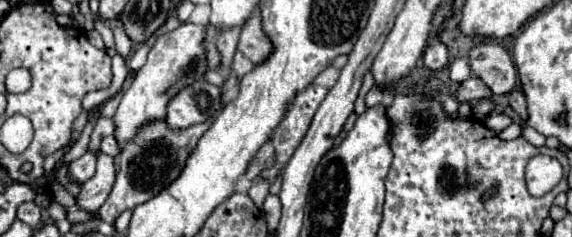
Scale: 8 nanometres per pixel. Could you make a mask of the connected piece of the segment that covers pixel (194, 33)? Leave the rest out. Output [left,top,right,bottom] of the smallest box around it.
[114,23,208,145]

